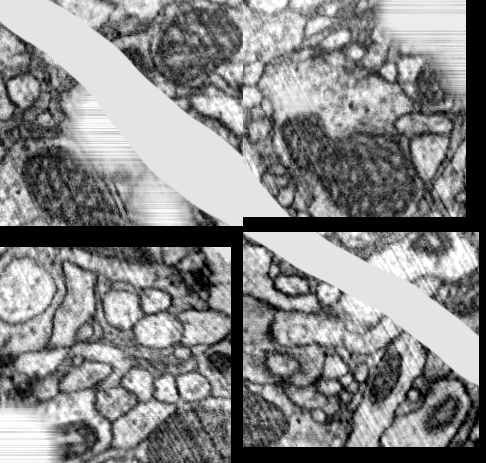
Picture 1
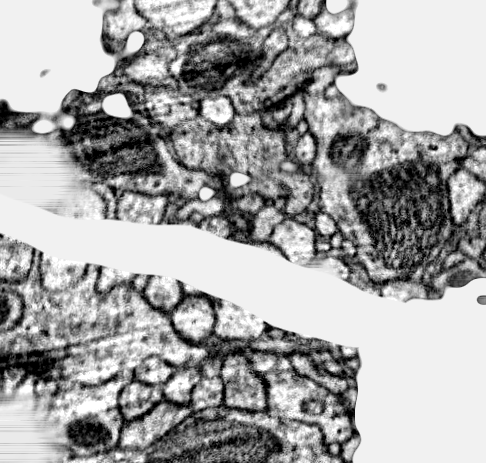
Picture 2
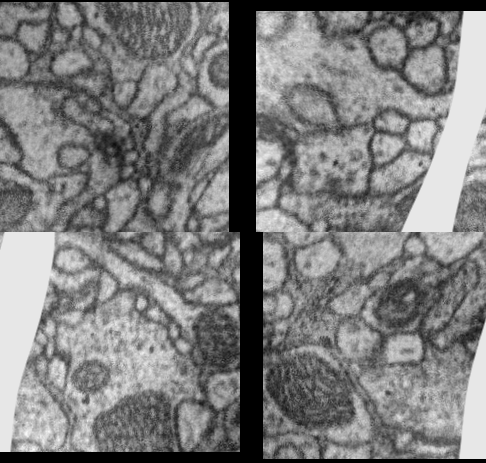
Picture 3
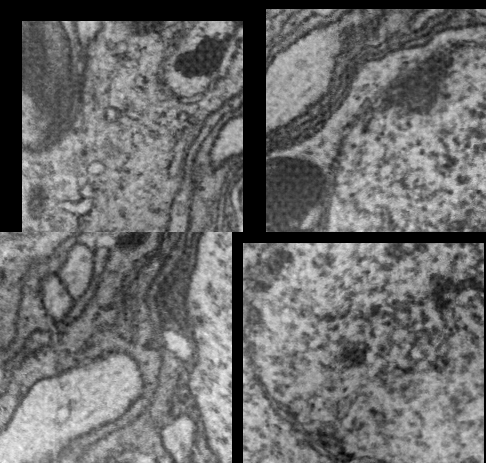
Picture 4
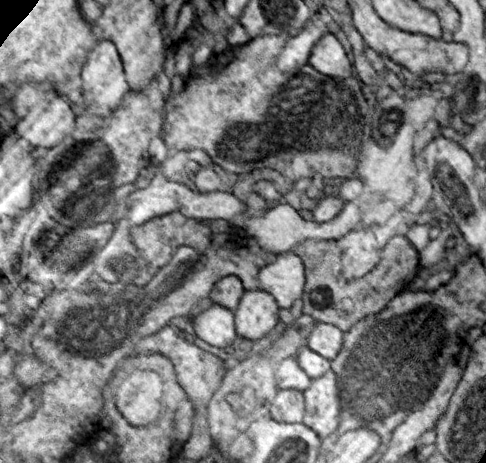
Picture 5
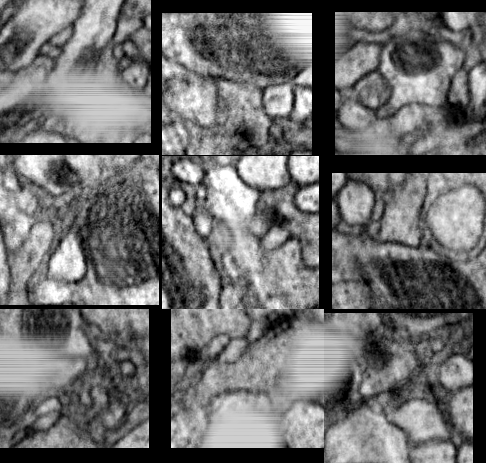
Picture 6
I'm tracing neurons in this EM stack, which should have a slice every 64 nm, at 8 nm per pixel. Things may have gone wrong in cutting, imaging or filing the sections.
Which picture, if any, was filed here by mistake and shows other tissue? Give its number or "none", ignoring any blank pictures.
4

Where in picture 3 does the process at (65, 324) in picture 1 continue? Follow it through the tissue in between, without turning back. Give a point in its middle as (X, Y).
(344, 15)

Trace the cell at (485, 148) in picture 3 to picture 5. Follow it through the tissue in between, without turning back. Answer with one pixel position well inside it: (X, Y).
(324, 338)

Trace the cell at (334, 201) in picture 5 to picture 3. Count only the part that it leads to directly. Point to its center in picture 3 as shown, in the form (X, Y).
(71, 62)

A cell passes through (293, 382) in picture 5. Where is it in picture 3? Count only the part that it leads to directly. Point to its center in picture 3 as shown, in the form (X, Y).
(390, 121)

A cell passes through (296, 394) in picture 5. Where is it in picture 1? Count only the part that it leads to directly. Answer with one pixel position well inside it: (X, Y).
(115, 403)

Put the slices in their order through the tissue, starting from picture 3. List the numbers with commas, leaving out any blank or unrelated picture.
3, 2, 6, 1, 5

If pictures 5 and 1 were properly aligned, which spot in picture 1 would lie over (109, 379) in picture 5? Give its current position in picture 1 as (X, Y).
(17, 255)

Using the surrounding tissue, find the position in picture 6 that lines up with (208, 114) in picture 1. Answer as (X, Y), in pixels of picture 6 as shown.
(310, 308)

